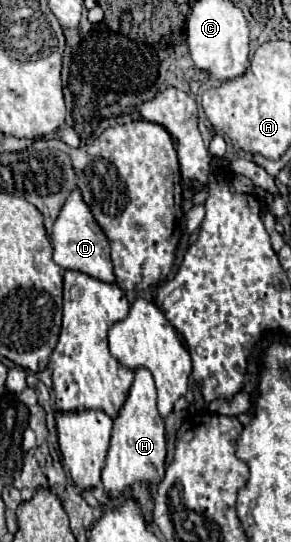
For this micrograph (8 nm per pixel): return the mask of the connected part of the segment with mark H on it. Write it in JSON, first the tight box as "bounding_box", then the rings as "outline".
{"bounding_box":[103,370,165,498],"outline":[[[135,370],[135,382],[127,394],[127,400],[113,420],[113,436],[103,468],[105,492],[115,498],[131,488],[135,482],[147,482],[155,486],[165,474],[165,426],[157,412],[157,392],[155,382],[147,370]]]}

